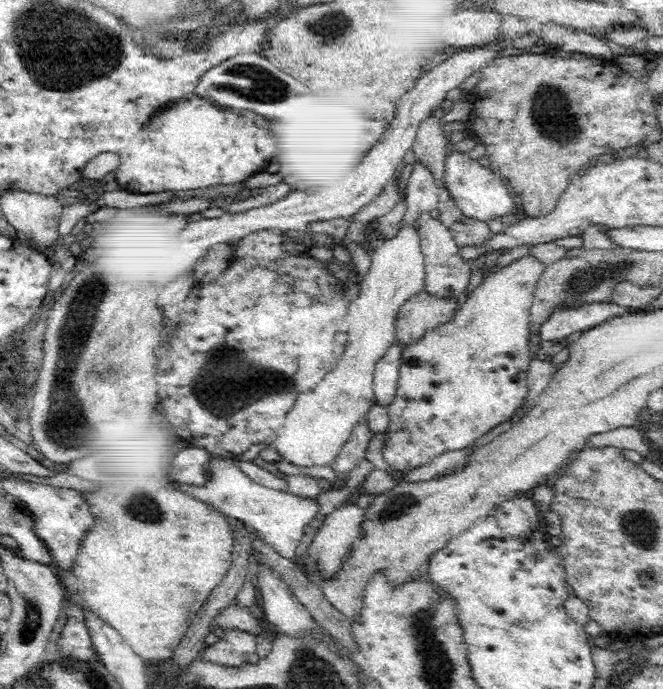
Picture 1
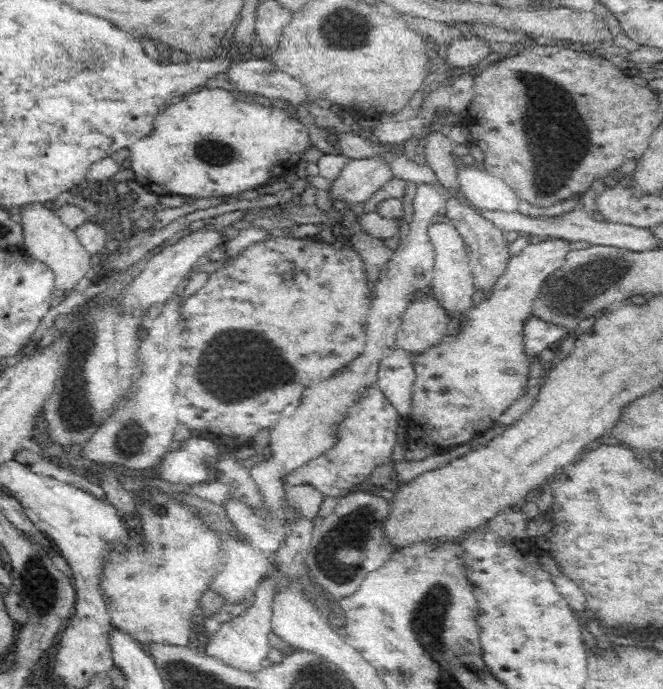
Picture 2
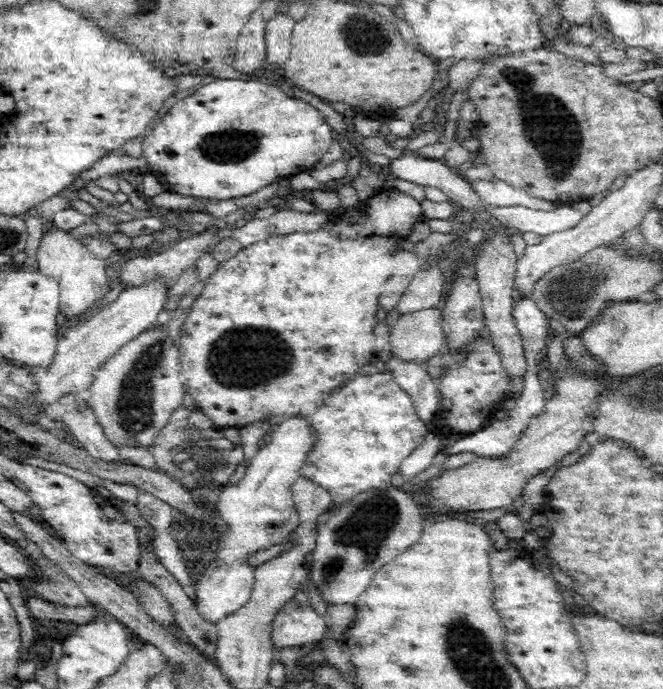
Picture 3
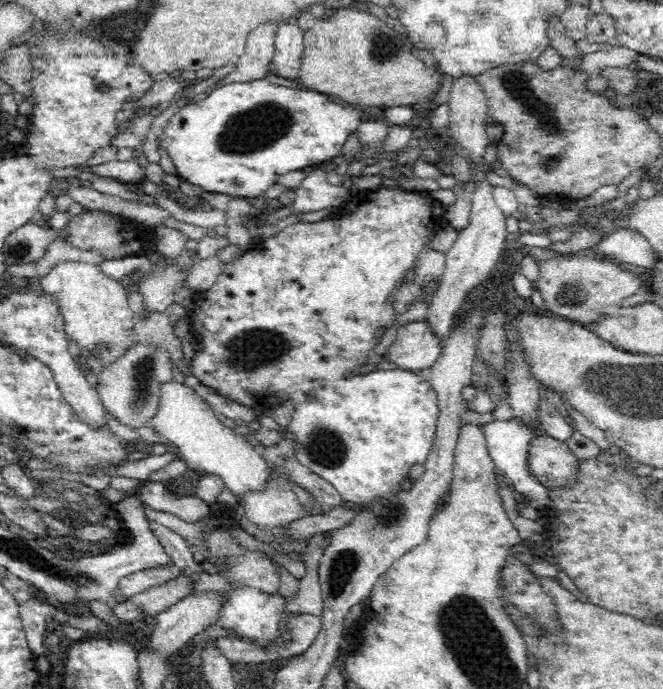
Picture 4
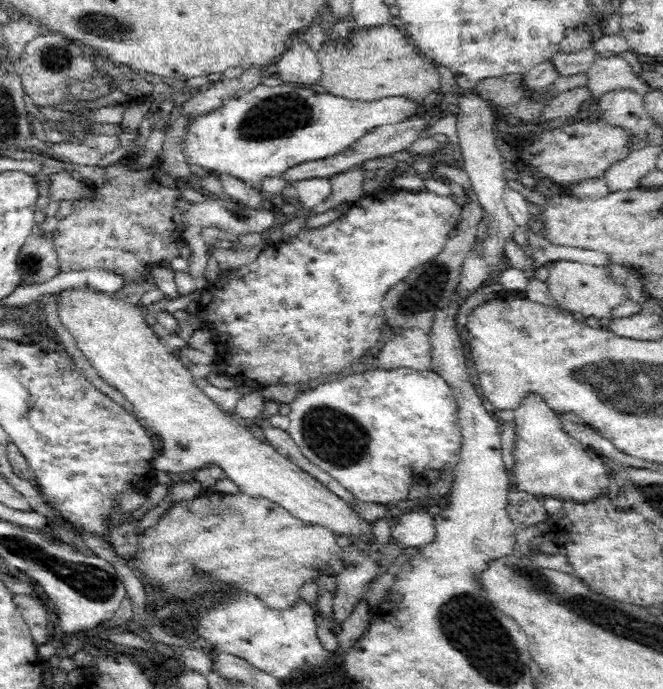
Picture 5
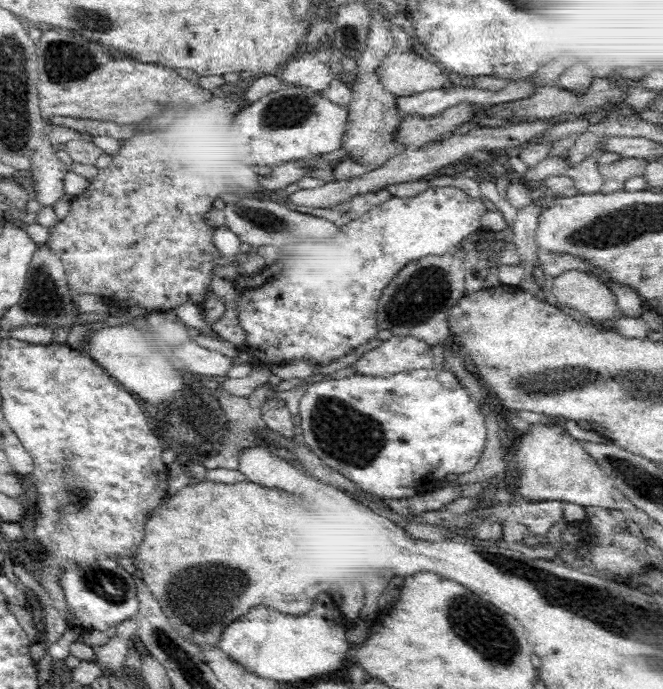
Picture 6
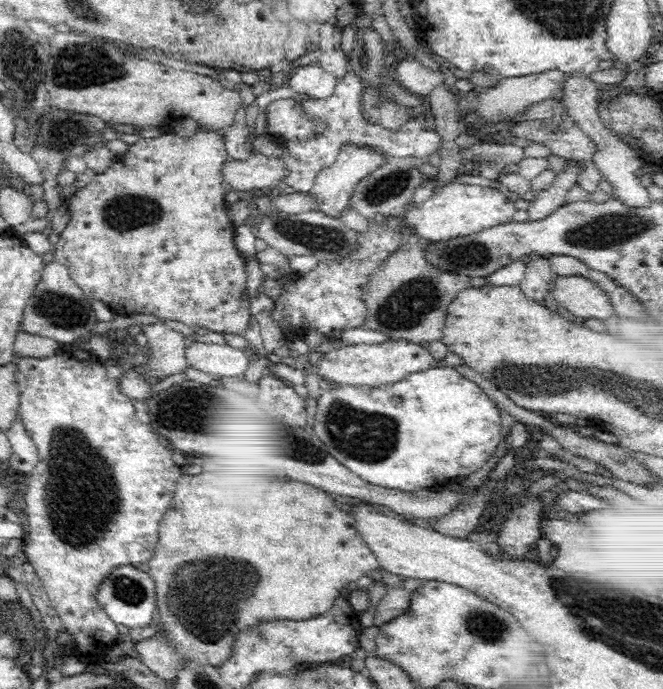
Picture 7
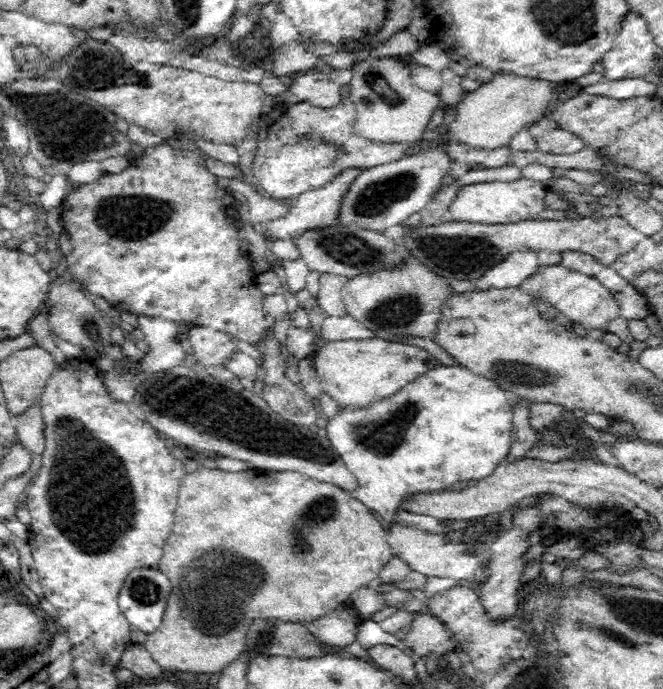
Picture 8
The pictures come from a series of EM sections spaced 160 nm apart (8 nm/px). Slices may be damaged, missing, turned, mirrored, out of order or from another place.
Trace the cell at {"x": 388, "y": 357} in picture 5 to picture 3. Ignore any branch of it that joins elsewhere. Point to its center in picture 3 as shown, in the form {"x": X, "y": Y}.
{"x": 419, "y": 335}

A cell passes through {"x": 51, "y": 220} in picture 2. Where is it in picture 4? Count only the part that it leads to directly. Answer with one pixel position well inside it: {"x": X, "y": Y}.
{"x": 94, "y": 308}

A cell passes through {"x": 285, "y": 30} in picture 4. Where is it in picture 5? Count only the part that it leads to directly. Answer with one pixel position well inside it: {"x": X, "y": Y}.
{"x": 298, "y": 65}

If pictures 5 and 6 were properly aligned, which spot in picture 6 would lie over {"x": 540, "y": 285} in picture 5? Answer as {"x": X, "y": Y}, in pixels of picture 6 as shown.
{"x": 540, "y": 285}

